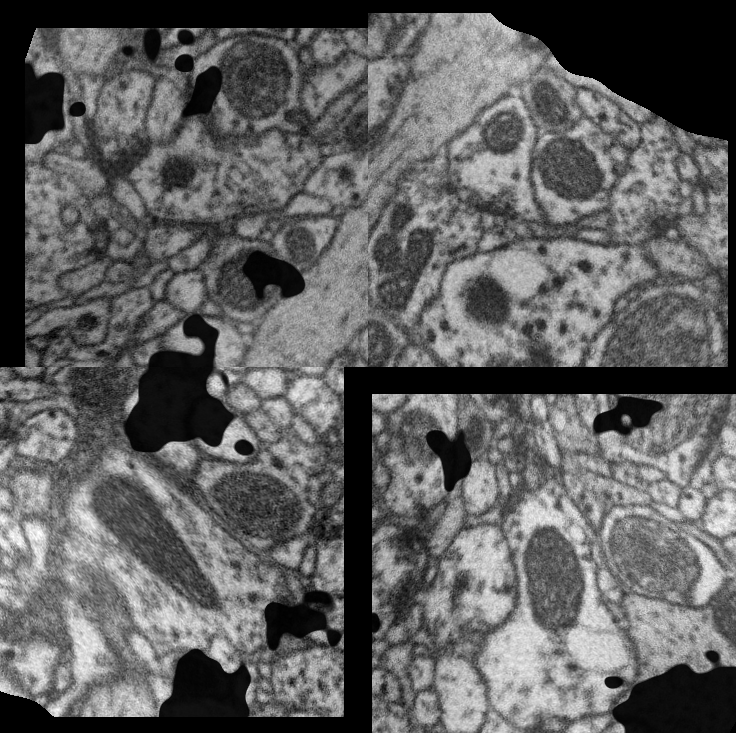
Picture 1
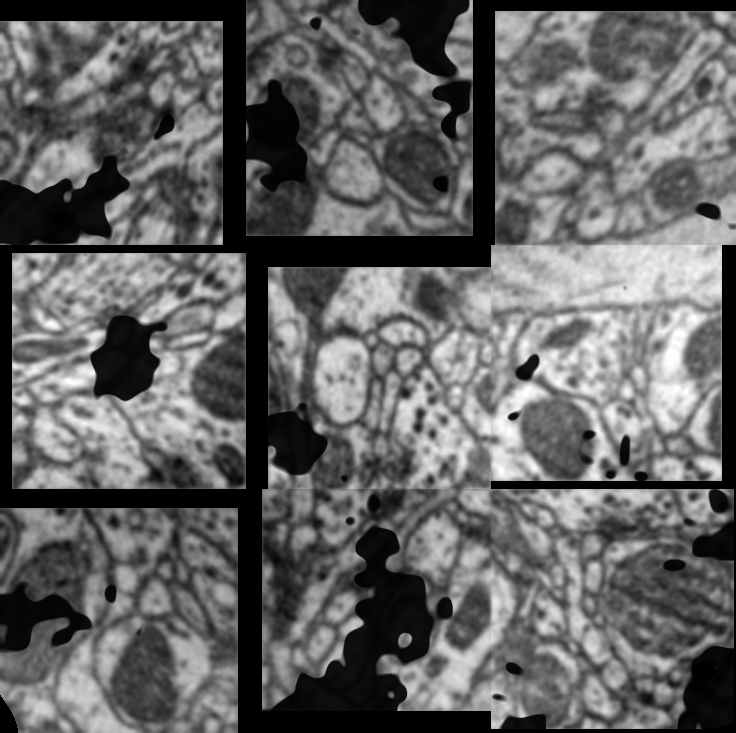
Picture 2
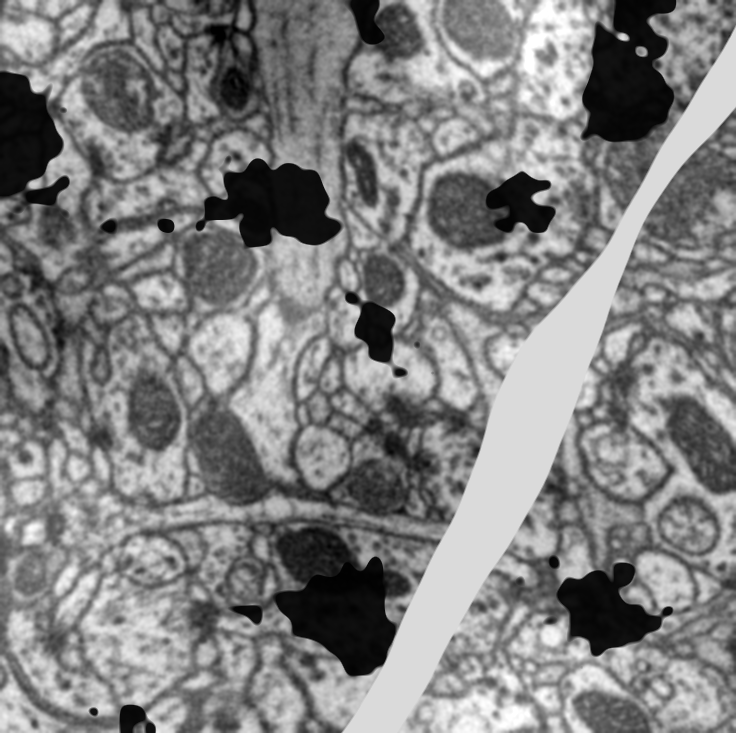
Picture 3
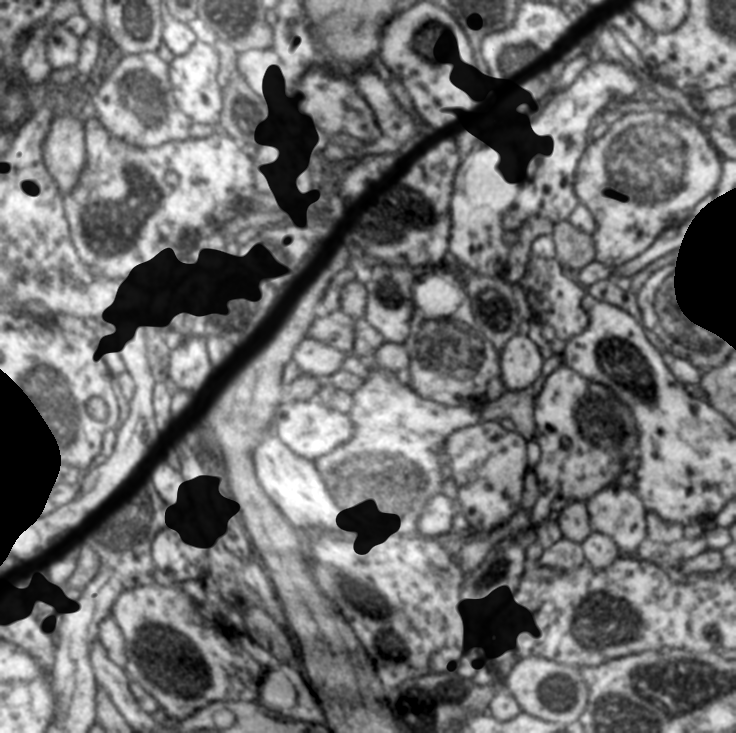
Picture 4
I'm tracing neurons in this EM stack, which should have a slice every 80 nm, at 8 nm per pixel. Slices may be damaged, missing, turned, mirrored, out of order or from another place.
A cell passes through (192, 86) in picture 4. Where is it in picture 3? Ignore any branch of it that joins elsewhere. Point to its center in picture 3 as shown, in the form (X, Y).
(203, 53)

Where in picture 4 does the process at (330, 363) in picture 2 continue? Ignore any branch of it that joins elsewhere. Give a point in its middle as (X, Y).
(308, 429)

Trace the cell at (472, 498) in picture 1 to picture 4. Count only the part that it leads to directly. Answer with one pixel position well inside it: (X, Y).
(522, 364)

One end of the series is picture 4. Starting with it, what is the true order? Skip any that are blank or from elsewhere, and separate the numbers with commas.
4, 1, 3, 2

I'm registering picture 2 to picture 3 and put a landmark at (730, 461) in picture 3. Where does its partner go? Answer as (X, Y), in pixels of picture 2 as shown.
(471, 635)

